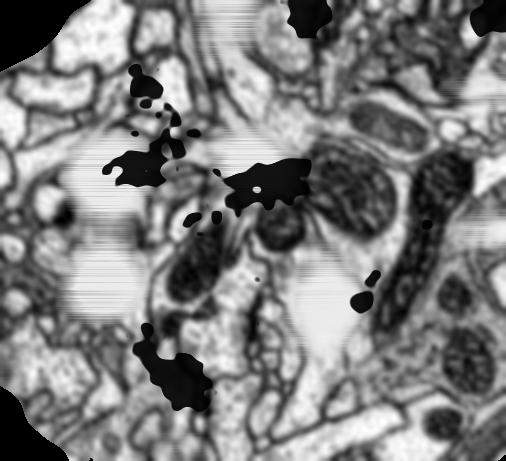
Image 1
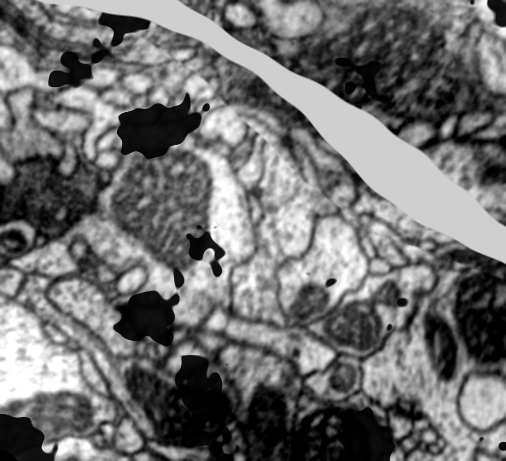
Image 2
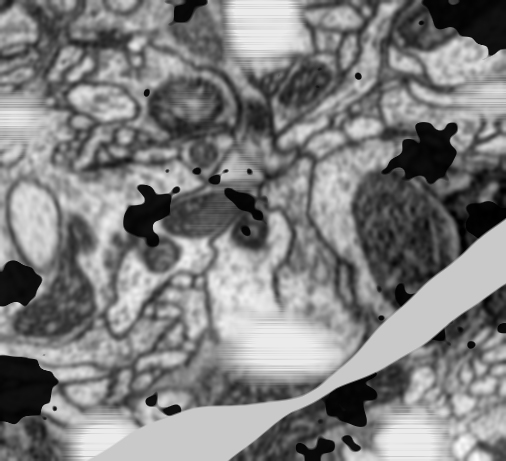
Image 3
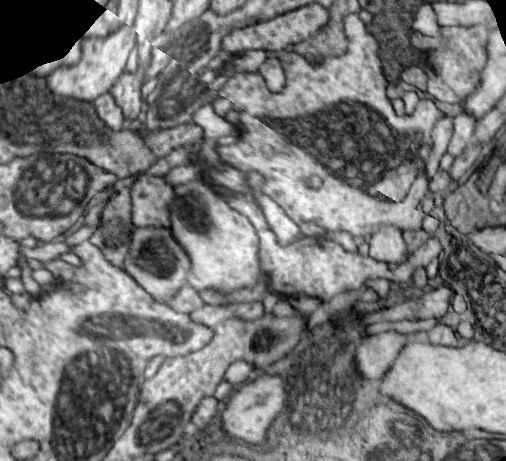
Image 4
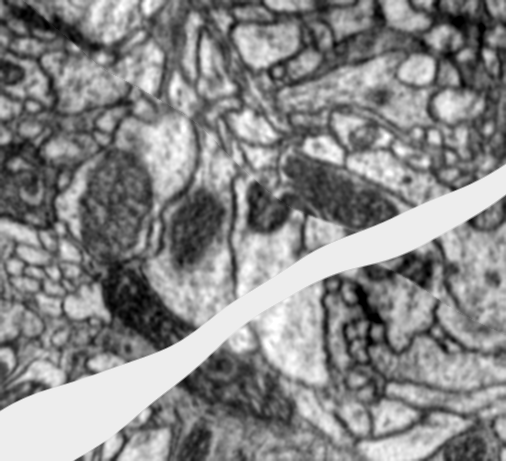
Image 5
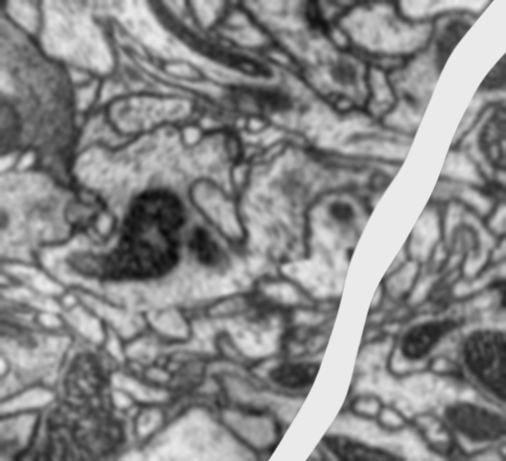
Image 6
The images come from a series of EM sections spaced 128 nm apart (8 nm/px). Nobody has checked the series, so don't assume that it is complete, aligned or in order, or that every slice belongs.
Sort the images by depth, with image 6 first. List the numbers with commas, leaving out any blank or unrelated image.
6, 4, 2, 3, 5, 1

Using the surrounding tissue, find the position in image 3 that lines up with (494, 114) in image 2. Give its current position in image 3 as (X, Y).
(118, 389)

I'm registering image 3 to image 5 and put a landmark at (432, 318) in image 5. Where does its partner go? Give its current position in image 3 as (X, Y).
(100, 309)

